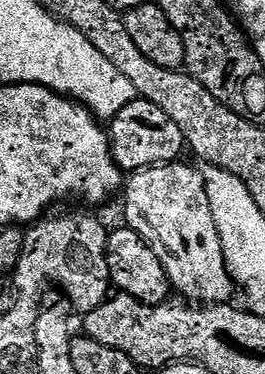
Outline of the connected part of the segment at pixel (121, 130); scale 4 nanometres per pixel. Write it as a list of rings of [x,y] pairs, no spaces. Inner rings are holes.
[[[134,99],[128,105],[123,105],[115,113],[115,118],[109,125],[109,140],[111,157],[115,165],[124,174],[130,175],[140,169],[149,169],[153,165],[171,163],[182,149],[185,149],[183,132],[161,107],[142,99]]]

